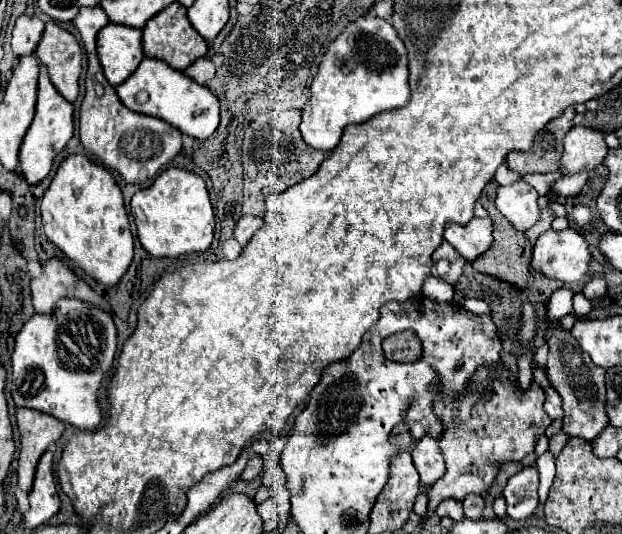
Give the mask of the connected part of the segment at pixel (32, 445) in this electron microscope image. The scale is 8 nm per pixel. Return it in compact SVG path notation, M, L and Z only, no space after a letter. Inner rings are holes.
M17 407L17 427L21 433L21 453L17 467L19 487L23 493L29 493L41 455L61 437L65 425L47 413Z

